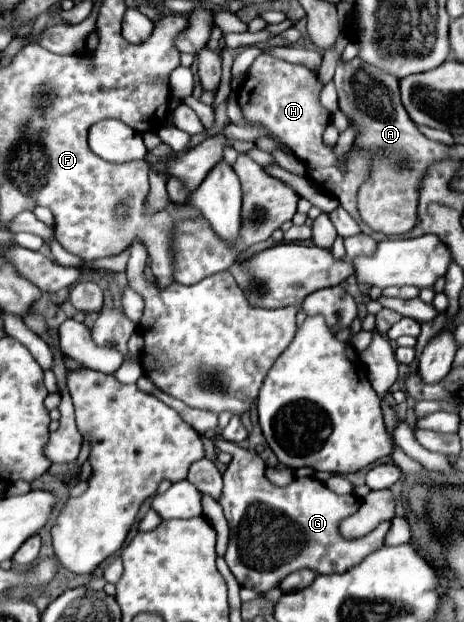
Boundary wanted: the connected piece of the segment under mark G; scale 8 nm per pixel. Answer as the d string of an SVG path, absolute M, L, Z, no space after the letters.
M215 440L215 446L233 457L223 474L225 486L219 504L231 530L225 562L241 586L263 594L277 588L291 572L303 568L317 570L319 574L343 574L383 546L391 522L381 522L373 532L357 540L341 538L339 544L339 520L351 516L361 506L361 498L355 494L337 496L323 482L309 476L293 478L293 482L283 488L275 486L265 476L265 462L257 452L243 450L226 440Z

